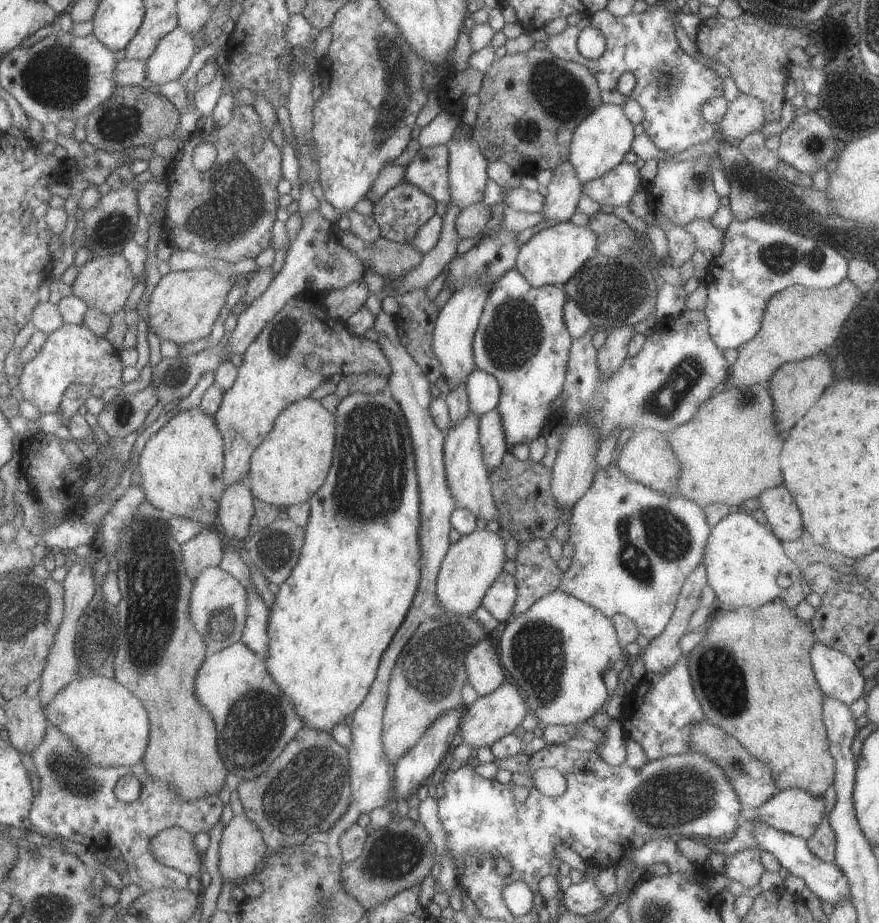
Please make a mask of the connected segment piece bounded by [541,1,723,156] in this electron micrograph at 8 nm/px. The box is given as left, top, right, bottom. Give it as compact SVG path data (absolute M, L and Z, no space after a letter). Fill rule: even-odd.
M659 1L648 5L647 10L645 12L642 12L641 14L634 14L634 12L632 12L630 15L625 15L624 17L616 17L613 16L607 9L603 9L602 11L596 12L594 15L586 14L583 18L583 21L580 24L576 26L568 26L567 29L559 35L542 36L541 38L546 41L547 48L551 49L559 58L585 65L586 68L588 68L590 72L593 73L593 76L597 78L598 85L601 88L601 98L604 100L604 102L609 103L610 105L617 105L620 107L624 107L624 104L628 102L628 100L630 99L636 100L636 102L638 102L638 104L642 106L644 112L644 117L642 122L642 125L644 125L644 132L648 136L648 138L650 138L650 141L662 153L665 153L666 155L670 156L676 156L679 155L680 152L683 152L687 148L691 147L692 145L705 141L706 139L712 136L716 136L717 134L719 134L721 137L723 137L721 134L720 126L717 124L710 124L710 122L706 122L700 111L702 104L704 104L706 100L714 96L723 95L723 79L721 78L720 75L717 74L716 71L710 70L710 68L706 68L706 66L703 66L702 64L700 64L700 62L694 60L692 56L688 56L688 54L686 54L686 52L684 52L684 50L680 48L680 44L676 39L675 25L673 24L673 19L671 18L671 15L665 10L665 7ZM587 27L596 28L597 30L600 30L600 32L602 32L602 35L606 38L607 41L606 51L598 59L586 59L584 57L584 54L582 54L582 52L579 50L579 38ZM627 72L632 72L632 74L636 77L637 81L636 88L632 90L632 94L630 94L630 97L626 97L624 96L624 94L621 94L618 91L619 79L623 73Z

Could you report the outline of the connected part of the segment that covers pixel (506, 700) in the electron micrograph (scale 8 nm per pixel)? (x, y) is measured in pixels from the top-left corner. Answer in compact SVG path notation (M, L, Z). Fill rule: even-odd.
M504 684L497 692L481 697L467 708L463 722L462 742L469 744L475 751L482 747L494 747L501 739L513 735L526 716L531 713L528 700L524 698L521 687Z

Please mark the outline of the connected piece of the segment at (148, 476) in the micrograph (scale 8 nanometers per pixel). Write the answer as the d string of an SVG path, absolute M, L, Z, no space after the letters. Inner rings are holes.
M201 405L178 413L164 428L150 437L142 451L140 472L147 498L168 514L198 519L211 527L212 523L221 519L221 503L228 488L225 480L226 452L227 443L214 415L210 415Z

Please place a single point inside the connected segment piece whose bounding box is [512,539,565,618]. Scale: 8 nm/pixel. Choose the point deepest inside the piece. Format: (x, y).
(538, 575)

